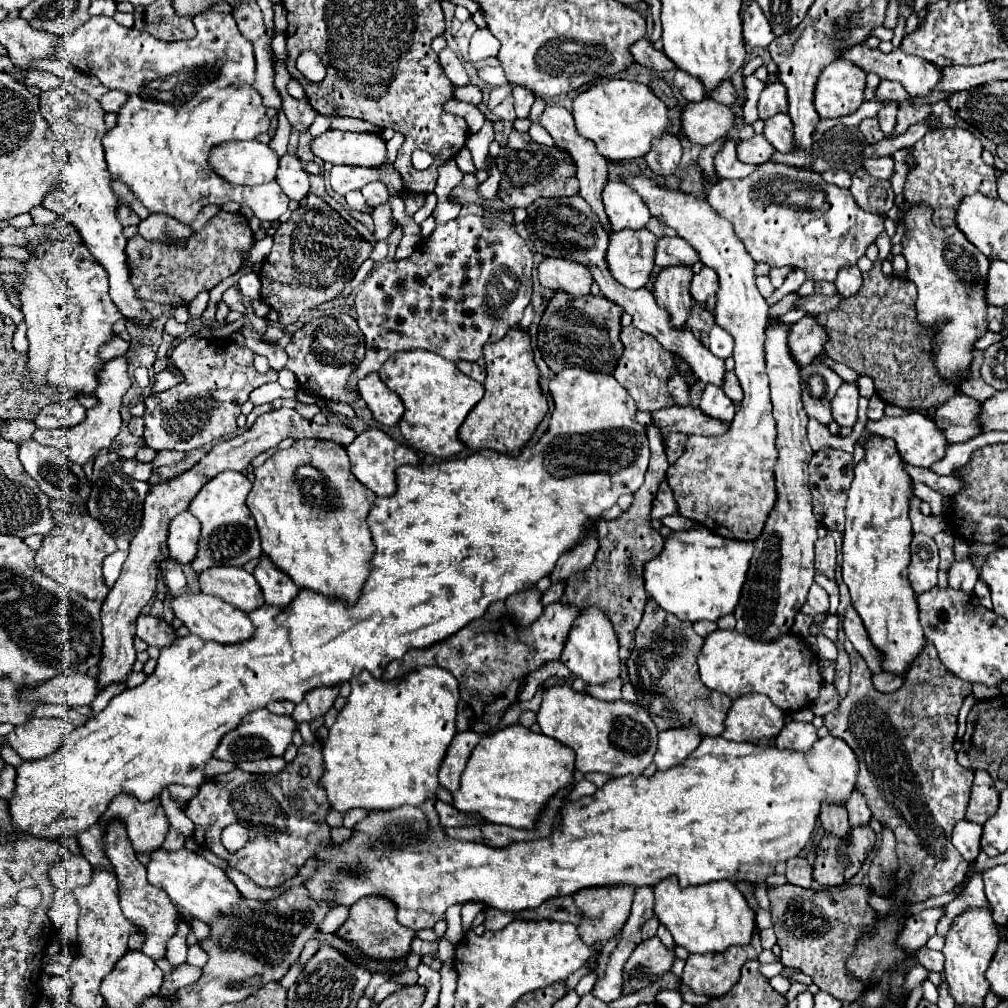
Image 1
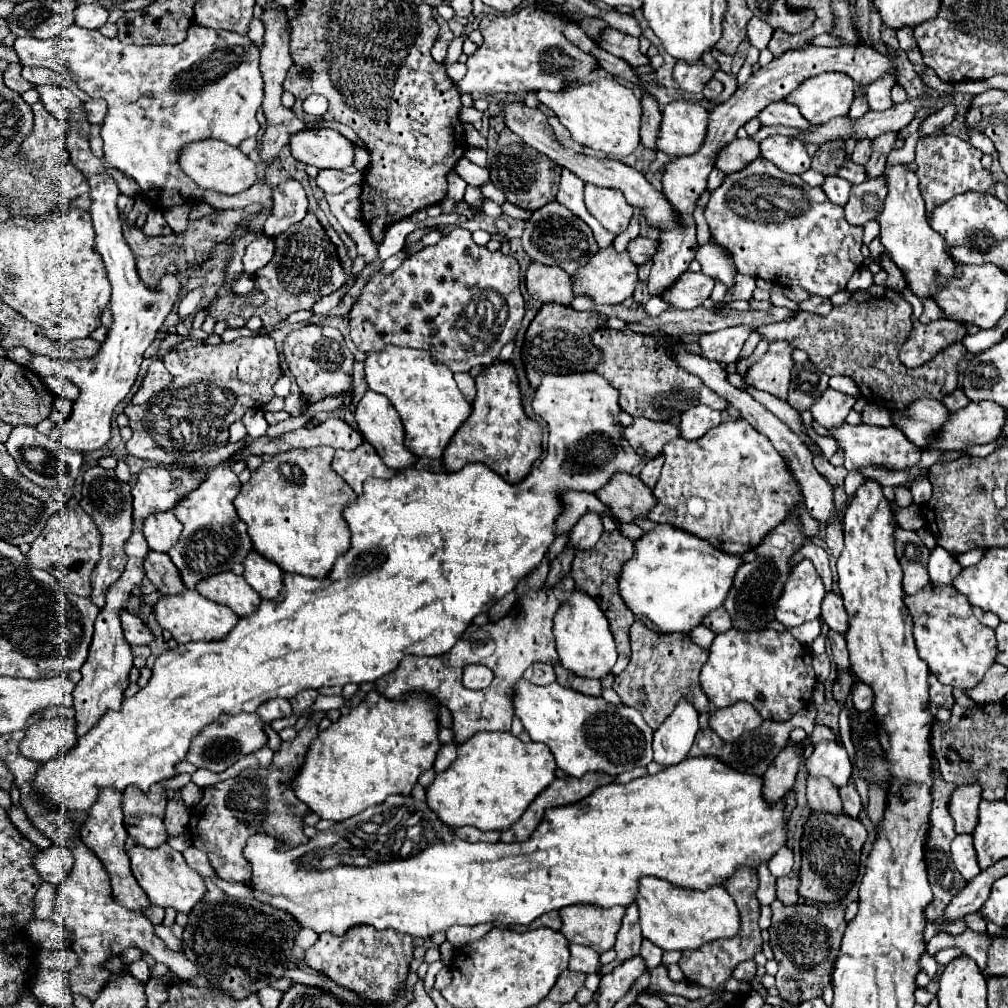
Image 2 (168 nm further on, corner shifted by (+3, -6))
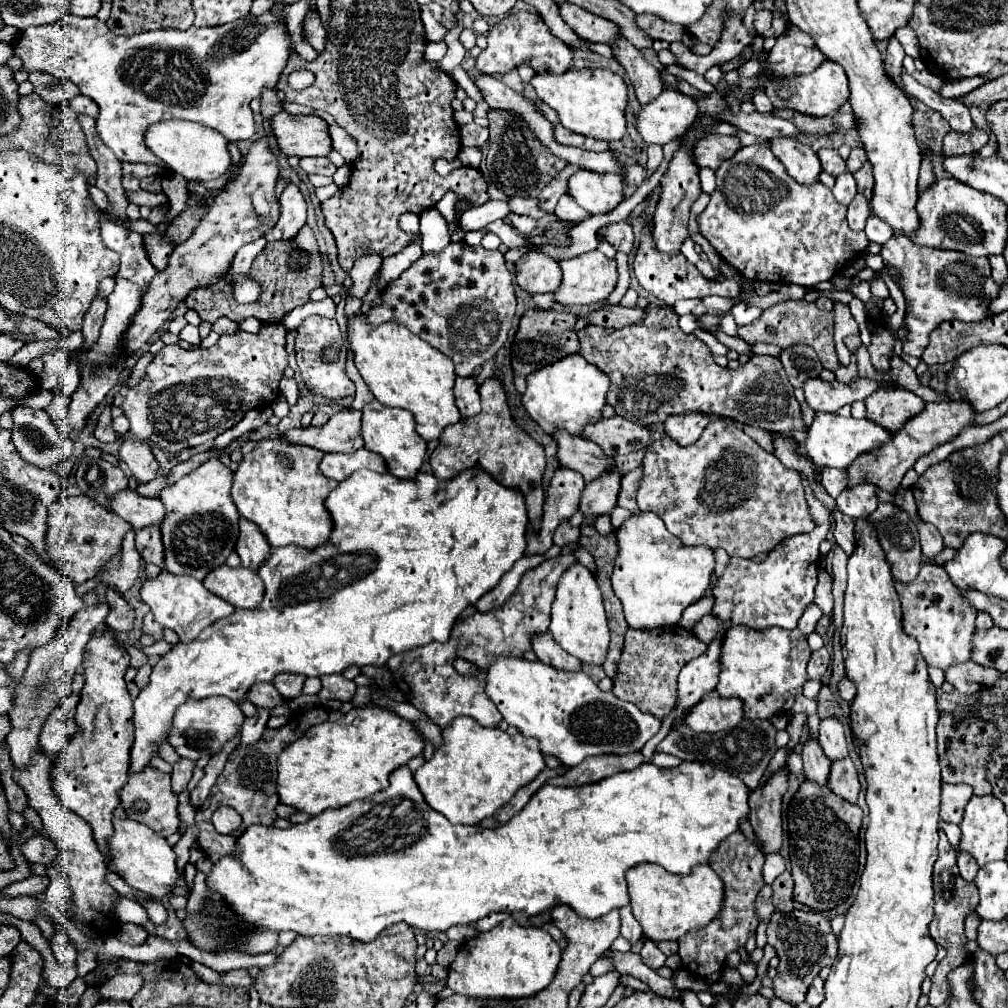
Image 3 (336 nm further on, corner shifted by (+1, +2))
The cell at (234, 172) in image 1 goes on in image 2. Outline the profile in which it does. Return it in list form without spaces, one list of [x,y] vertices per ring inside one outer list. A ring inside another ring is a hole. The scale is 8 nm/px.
[[[205,139],[201,143],[191,143],[181,153],[181,169],[203,189],[219,191],[219,193],[241,193],[247,191],[259,175],[259,165],[251,161],[241,149],[231,147],[217,139]]]

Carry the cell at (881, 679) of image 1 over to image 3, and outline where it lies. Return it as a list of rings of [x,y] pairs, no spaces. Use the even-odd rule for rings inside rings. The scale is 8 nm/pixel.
[[[843,677],[841,681],[839,681],[839,695],[841,695],[841,699],[845,699],[845,701],[851,701],[853,697],[855,697],[855,685],[847,679],[847,677]]]

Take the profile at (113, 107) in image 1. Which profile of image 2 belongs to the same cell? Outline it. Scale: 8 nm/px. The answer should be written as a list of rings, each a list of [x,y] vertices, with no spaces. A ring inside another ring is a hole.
[[[91,99],[83,105],[89,123],[103,123],[105,115],[107,115],[107,103],[101,99]]]

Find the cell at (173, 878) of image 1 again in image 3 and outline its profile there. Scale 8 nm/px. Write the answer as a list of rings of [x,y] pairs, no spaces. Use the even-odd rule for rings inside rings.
[[[113,819],[113,835],[107,839],[109,847],[109,859],[107,869],[117,873],[127,885],[161,899],[165,895],[171,895],[175,881],[179,879],[177,867],[175,867],[175,851],[173,847],[159,835],[155,835],[151,829],[147,829],[141,823],[135,823],[131,819]]]

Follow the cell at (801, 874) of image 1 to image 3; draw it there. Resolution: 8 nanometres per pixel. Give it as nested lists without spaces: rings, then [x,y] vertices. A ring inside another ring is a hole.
[[[789,871],[781,873],[771,887],[773,887],[773,905],[775,905],[775,909],[783,911],[783,913],[793,911],[795,909],[795,901],[793,901],[793,879],[791,879],[791,873]]]

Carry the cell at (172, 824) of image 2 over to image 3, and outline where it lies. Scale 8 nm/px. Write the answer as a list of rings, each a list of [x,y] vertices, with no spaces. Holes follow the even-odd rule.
[[[179,759],[175,765],[173,765],[173,791],[179,795],[187,783],[191,781],[191,775],[193,775],[193,769],[195,769],[195,761],[191,759]]]

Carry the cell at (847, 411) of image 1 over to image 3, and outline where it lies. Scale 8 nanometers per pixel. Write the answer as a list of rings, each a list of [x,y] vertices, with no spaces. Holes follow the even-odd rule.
[[[813,377],[803,383],[805,403],[813,411],[825,411],[825,413],[835,413],[843,405],[851,405],[853,401],[863,401],[875,389],[877,389],[875,381],[859,379],[859,377],[855,377],[849,383],[839,383],[839,381],[829,383],[819,377]]]

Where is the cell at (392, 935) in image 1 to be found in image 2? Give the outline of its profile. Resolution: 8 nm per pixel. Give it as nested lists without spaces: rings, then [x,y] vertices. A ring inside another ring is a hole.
[[[357,925],[345,935],[321,933],[319,941],[305,951],[305,961],[309,967],[329,975],[339,985],[373,1003],[391,1003],[393,995],[405,987],[409,965],[413,961],[411,941],[409,935],[397,935],[397,931],[379,931],[371,925]]]

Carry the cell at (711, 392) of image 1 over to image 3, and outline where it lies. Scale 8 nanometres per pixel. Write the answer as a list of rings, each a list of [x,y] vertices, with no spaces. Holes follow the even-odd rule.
[[[693,411],[691,415],[677,415],[677,417],[671,415],[663,425],[665,425],[665,435],[685,447],[699,439],[699,435],[703,433],[709,421],[711,417]]]

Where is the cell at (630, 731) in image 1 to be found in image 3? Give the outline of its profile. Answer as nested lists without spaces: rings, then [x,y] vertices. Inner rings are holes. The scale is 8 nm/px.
[[[497,657],[487,667],[485,677],[485,695],[495,703],[499,713],[509,725],[515,725],[525,737],[535,737],[539,741],[539,749],[545,755],[557,757],[563,765],[575,767],[583,759],[605,753],[635,753],[641,751],[643,745],[659,731],[661,721],[649,713],[637,709],[627,701],[617,699],[613,693],[603,693],[587,673],[583,671],[563,671],[551,667],[541,661],[527,661],[523,657]]]

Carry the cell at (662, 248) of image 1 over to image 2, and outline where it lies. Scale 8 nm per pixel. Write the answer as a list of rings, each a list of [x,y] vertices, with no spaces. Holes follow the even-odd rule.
[[[637,237],[637,239],[633,239],[633,241],[627,245],[627,251],[629,251],[631,259],[633,259],[637,265],[651,263],[653,255],[657,253],[657,249],[659,249],[659,243],[653,241],[653,239],[645,239],[645,237]]]

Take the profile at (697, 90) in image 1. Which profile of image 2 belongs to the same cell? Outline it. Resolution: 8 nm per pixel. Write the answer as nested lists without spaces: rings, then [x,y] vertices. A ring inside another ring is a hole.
[[[677,61],[675,69],[673,69],[673,79],[687,93],[701,93],[705,83],[713,77],[715,71],[717,71],[717,67],[709,67],[705,63],[691,65],[691,63]]]

